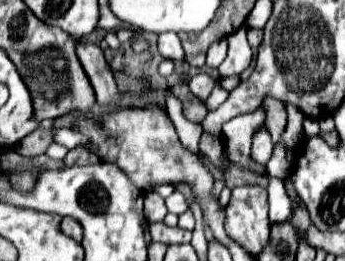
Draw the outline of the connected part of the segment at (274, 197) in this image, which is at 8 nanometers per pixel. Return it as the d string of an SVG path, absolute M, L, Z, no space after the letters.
M269 176L269 218L273 224L281 224L287 222L291 216L291 200L285 192L285 186L279 178L271 178Z

